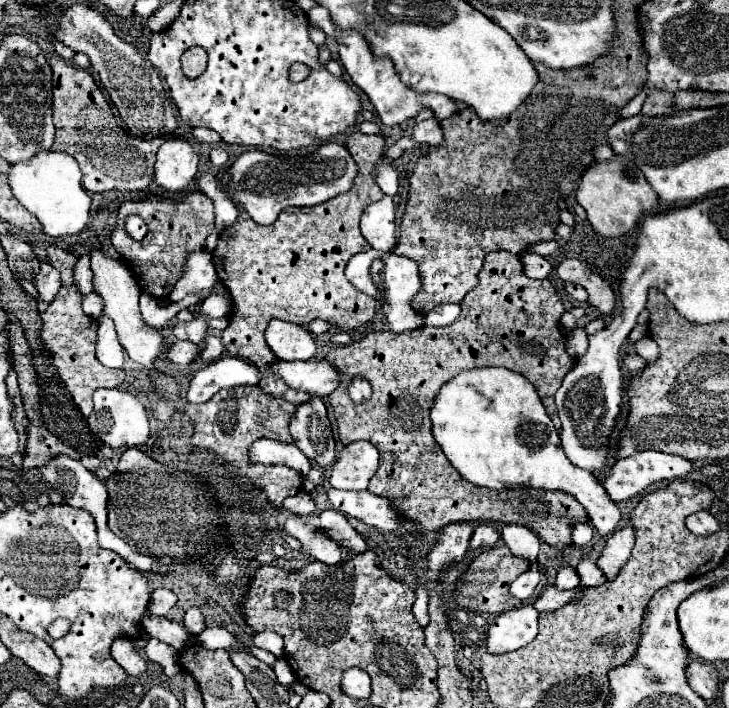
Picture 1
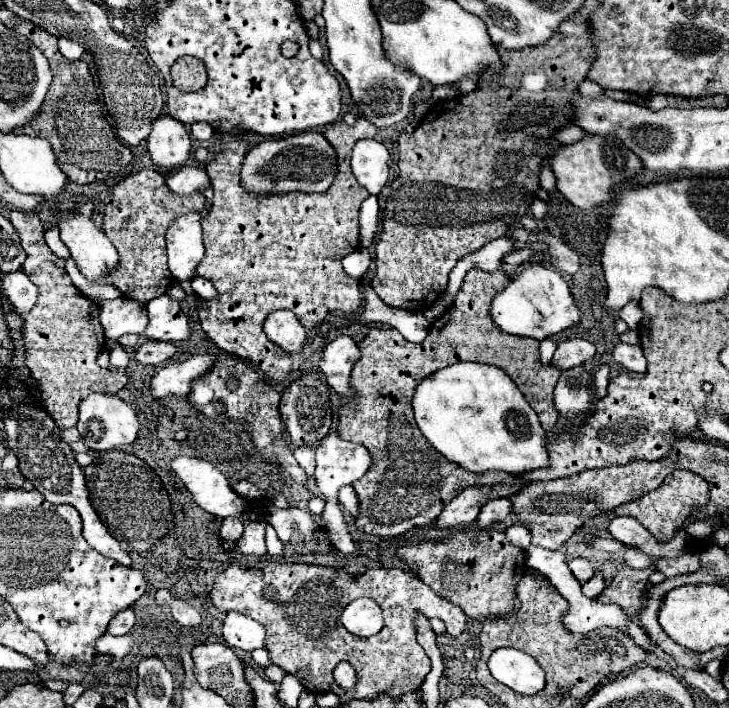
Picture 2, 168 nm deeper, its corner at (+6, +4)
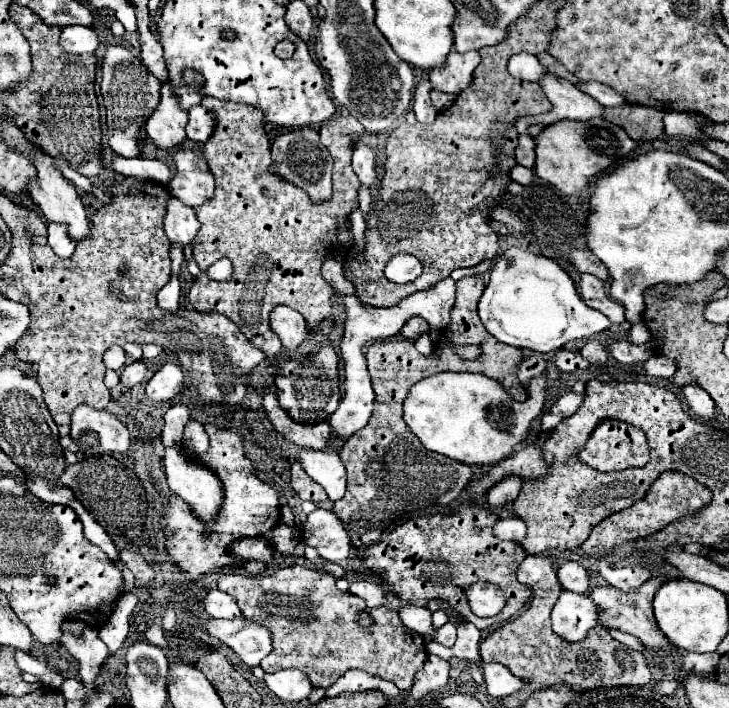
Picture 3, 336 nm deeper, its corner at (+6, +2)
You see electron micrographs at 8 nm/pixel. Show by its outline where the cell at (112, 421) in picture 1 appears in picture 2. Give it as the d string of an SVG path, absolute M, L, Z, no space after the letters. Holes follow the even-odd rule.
M90 394L80 402L78 408L78 432L84 440L84 444L88 446L88 450L94 452L108 452L108 450L116 450L122 446L128 446L136 440L138 436L138 416L136 412L122 402L118 396L108 396L108 394Z

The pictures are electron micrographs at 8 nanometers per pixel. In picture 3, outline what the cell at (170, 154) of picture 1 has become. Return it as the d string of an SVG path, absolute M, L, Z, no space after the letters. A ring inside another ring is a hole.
M164 84L160 106L146 122L148 140L160 150L178 148L186 140L186 130L184 130L186 122L188 122L188 112L176 106L174 94L168 90L168 84Z

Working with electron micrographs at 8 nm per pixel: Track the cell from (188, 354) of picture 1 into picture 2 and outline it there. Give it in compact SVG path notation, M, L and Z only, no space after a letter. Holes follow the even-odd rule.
M144 340L134 352L134 360L144 366L158 366L166 360L170 360L176 354L176 348L170 342L154 342Z

